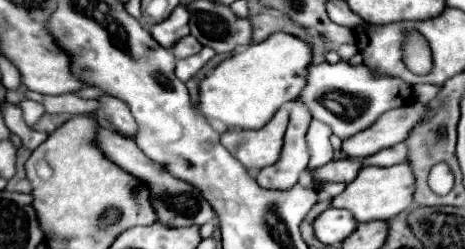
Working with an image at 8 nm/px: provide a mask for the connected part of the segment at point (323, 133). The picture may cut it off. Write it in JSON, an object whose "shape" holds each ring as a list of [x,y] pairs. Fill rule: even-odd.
{"shape":[[[311,120],[307,130],[307,146],[309,146],[309,164],[305,174],[311,176],[313,170],[325,166],[333,160],[333,146],[329,142],[331,128],[319,120]]]}

